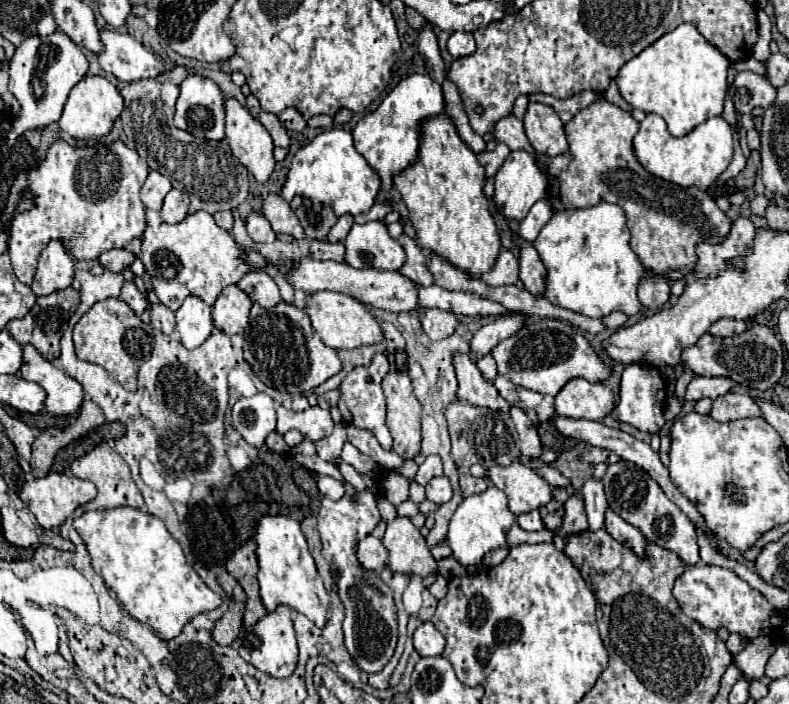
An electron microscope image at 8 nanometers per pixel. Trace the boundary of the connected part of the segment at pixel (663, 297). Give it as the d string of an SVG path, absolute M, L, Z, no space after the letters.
M646 275L638 285L638 299L648 309L660 309L668 303L670 285L660 275Z

